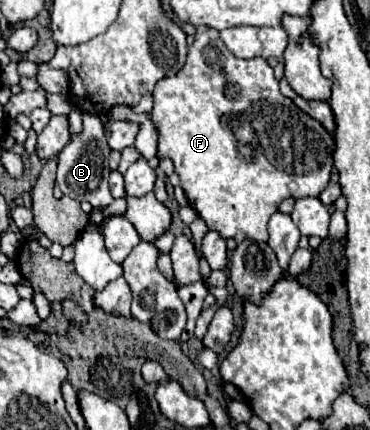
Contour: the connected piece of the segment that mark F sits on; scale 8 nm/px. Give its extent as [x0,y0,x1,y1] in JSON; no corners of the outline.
[151,26,335,244]

